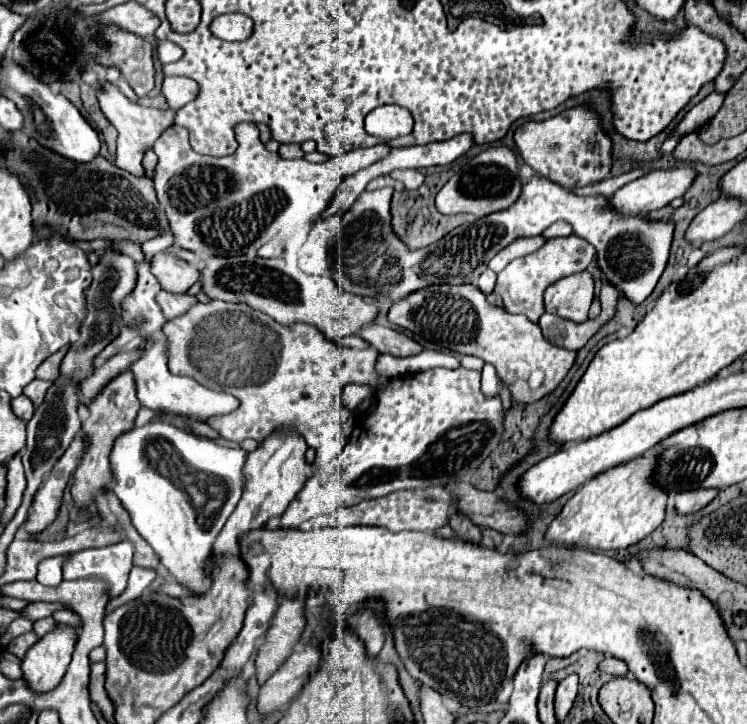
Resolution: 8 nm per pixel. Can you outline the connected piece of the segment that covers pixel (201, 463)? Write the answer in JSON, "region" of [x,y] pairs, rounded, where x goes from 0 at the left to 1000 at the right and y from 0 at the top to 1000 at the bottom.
{"region":[[[197,584],[181,590],[173,598],[162,601],[149,623],[149,645],[154,656],[151,681],[159,686],[162,698],[173,706],[175,722],[186,739],[207,758],[216,769],[216,778],[226,794],[253,814],[258,822],[272,822],[280,814],[280,789],[277,772],[285,761],[285,744],[296,736],[296,728],[315,706],[317,692],[325,675],[323,648],[328,642],[331,626],[325,620],[307,620],[290,615],[282,606],[264,604],[245,593],[237,593],[229,584]]]}

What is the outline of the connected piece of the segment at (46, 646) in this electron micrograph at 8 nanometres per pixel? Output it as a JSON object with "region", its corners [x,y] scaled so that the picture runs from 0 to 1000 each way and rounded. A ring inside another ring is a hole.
{"region":[[[79,863],[79,869],[63,874],[39,896],[28,916],[28,927],[31,941],[44,957],[66,957],[82,943],[100,899],[103,880],[106,877],[98,866]]]}

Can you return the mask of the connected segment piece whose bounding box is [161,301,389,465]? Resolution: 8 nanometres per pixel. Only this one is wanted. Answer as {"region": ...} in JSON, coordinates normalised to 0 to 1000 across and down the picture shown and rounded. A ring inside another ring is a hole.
{"region":[[[264,419],[245,435],[224,443],[216,460],[224,471],[224,490],[232,518],[250,518],[272,535],[309,543],[323,554],[317,568],[280,581],[280,587],[290,593],[299,606],[315,612],[323,612],[325,606],[352,609],[376,590],[392,590],[411,609],[411,615],[424,623],[424,642],[432,642],[451,631],[459,623],[473,593],[470,568],[459,559],[448,559],[448,546],[456,543],[459,535],[467,529],[494,532],[499,540],[510,540],[521,529],[521,523],[507,518],[502,510],[507,493],[502,482],[454,479],[448,474],[440,474],[422,452],[406,446],[384,454],[355,432],[331,424],[328,419]]]}

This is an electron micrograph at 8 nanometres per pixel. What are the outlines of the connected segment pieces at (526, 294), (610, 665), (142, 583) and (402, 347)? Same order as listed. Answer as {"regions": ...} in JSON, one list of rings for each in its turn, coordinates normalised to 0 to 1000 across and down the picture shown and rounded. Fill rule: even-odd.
{"regions":[[[[762,325],[762,327],[743,327],[730,333],[730,338],[703,355],[695,355],[689,360],[684,360],[668,380],[665,380],[665,394],[663,394],[663,405],[671,407],[673,413],[673,427],[681,432],[697,432],[705,441],[711,441],[714,446],[722,443],[722,438],[730,432],[727,424],[727,405],[730,399],[743,391],[746,385],[754,385],[759,380],[783,374],[786,366],[797,358],[797,344],[791,336],[786,336],[783,330],[772,327],[772,325]]],[[[810,907],[810,910],[802,916],[802,927],[805,927],[805,930],[823,932],[823,935],[837,935],[837,932],[839,932],[839,919],[831,916],[831,913],[823,910],[823,907]]],[[[179,782],[173,793],[167,816],[155,826],[146,830],[141,849],[149,847],[155,840],[166,836],[174,829],[185,827],[194,812],[209,798],[209,790],[201,786]]],[[[510,449],[486,452],[478,463],[483,468],[489,468],[494,477],[499,477],[507,488],[521,488],[529,493],[550,493],[550,490],[558,490],[566,485],[566,479],[558,471],[548,468],[545,463],[539,463],[534,457],[510,452]]]]}

